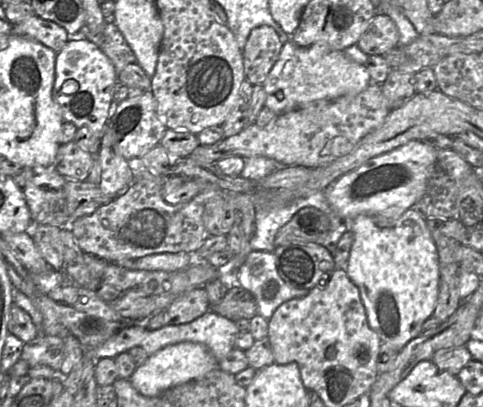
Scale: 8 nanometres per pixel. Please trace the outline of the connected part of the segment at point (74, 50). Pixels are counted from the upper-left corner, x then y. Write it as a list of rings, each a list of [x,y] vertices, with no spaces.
[[[84,30],[70,36],[73,40],[69,40],[56,55],[53,98],[61,109],[64,121],[71,122],[77,129],[86,127],[101,138],[116,107],[112,97],[117,72],[110,58],[95,43],[85,38]]]

